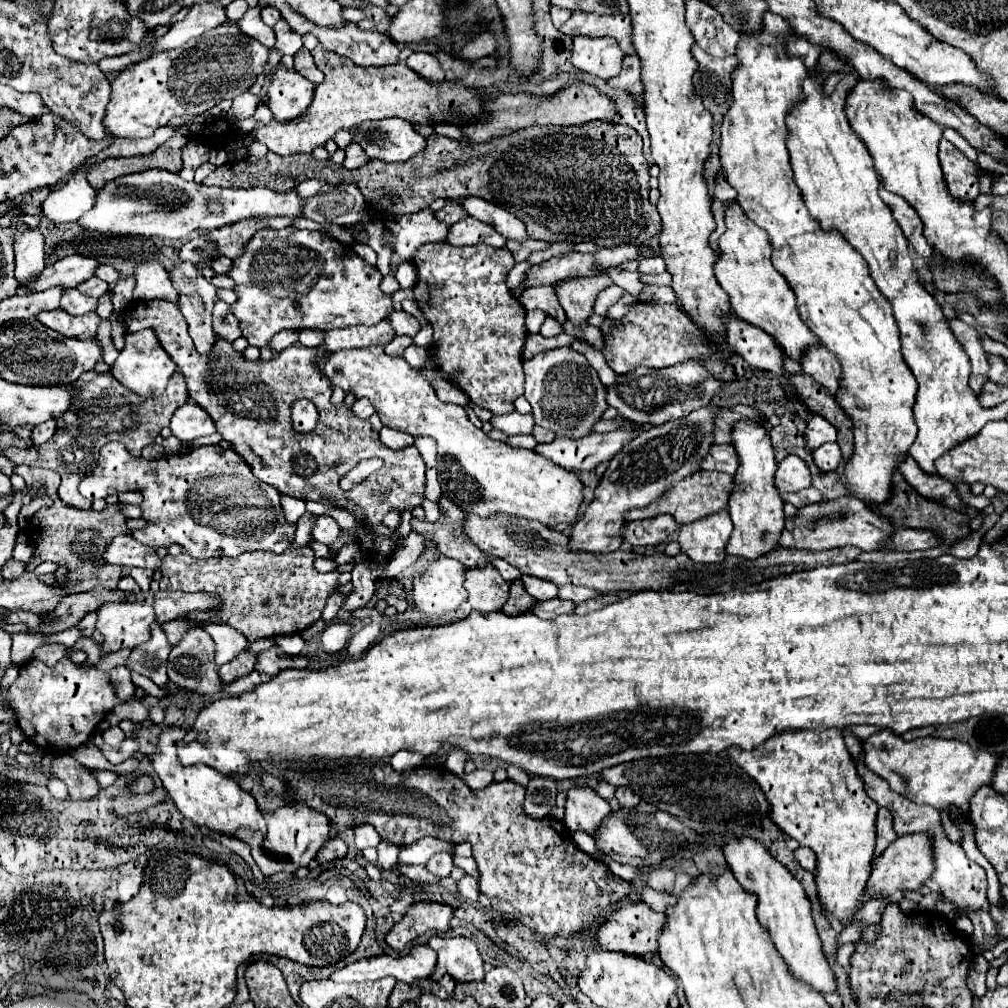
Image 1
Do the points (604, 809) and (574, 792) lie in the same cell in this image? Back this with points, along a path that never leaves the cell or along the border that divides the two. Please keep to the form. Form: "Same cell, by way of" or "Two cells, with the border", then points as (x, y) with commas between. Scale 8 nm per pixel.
Same cell, by way of (589, 801)

